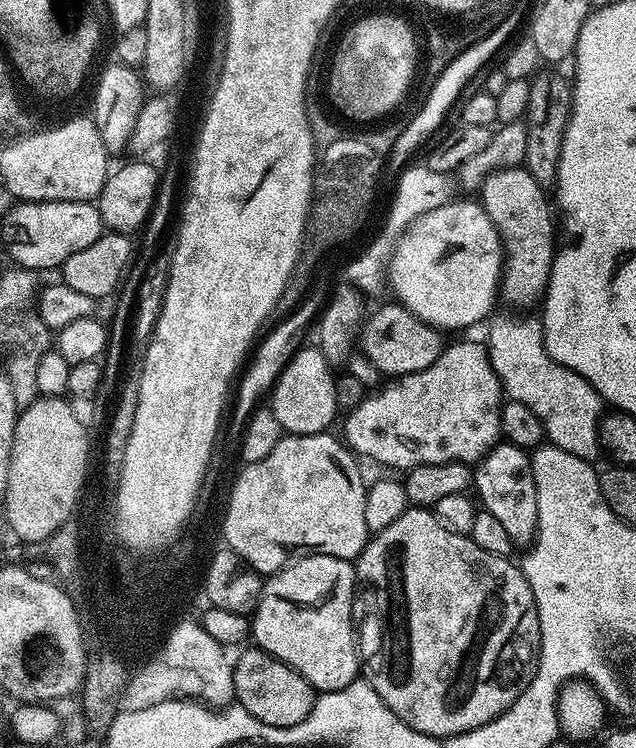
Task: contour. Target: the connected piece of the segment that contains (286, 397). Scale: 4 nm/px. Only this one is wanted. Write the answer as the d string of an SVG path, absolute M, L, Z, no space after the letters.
M304 346L297 350L287 366L282 369L270 392L270 407L278 418L281 429L293 436L328 432L332 419L338 414L335 400L336 379L332 365L326 362L319 347Z

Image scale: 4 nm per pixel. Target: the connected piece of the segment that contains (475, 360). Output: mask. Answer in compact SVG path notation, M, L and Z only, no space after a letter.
M460 340L457 344L452 344L441 351L440 357L437 358L430 366L426 366L426 370L418 370L411 372L405 376L395 377L391 382L385 383L379 390L373 391L371 394L365 395L356 408L347 413L348 421L344 424L343 439L346 441L353 453L359 454L361 457L373 456L380 464L385 464L388 468L401 468L407 470L417 468L423 464L445 464L451 460L458 461L459 464L469 466L475 465L483 458L491 448L496 447L501 439L502 433L500 430L500 410L502 407L502 389L500 387L500 379L494 370L494 366L488 357L487 347L483 343L480 344L476 340Z

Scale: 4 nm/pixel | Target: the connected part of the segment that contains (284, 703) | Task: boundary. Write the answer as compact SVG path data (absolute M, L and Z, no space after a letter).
M255 646L248 647L239 653L240 657L235 657L232 666L235 703L266 726L298 726L298 722L302 722L302 718L306 718L316 705L317 693L312 685L302 678L302 674L286 666L286 662Z

